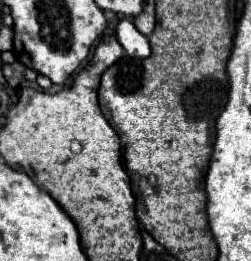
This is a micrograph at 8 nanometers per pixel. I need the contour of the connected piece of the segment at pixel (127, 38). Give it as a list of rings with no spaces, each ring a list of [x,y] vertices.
[[[123,18],[119,22],[119,26],[117,26],[117,40],[125,48],[125,52],[129,56],[133,56],[133,58],[147,58],[151,54],[149,38],[143,36],[129,18]]]

